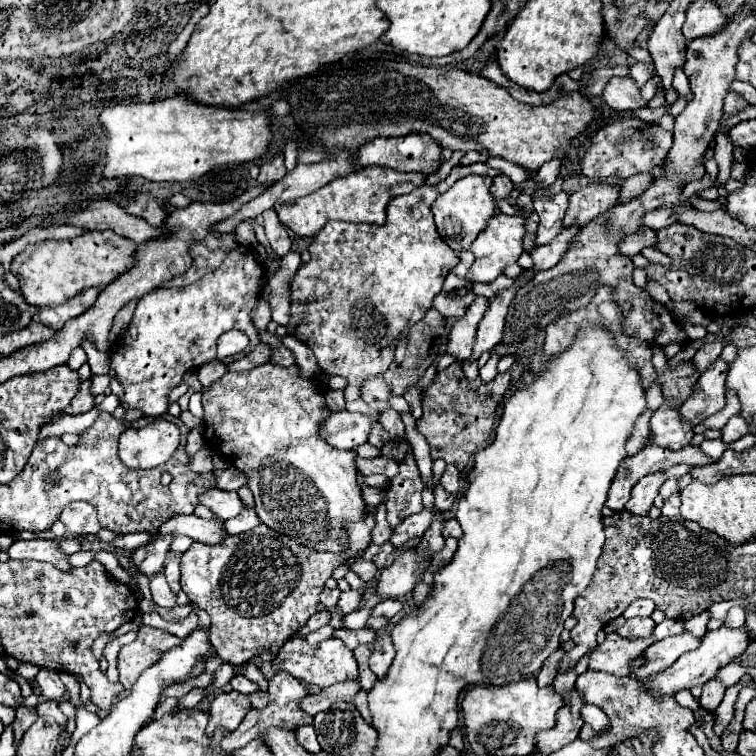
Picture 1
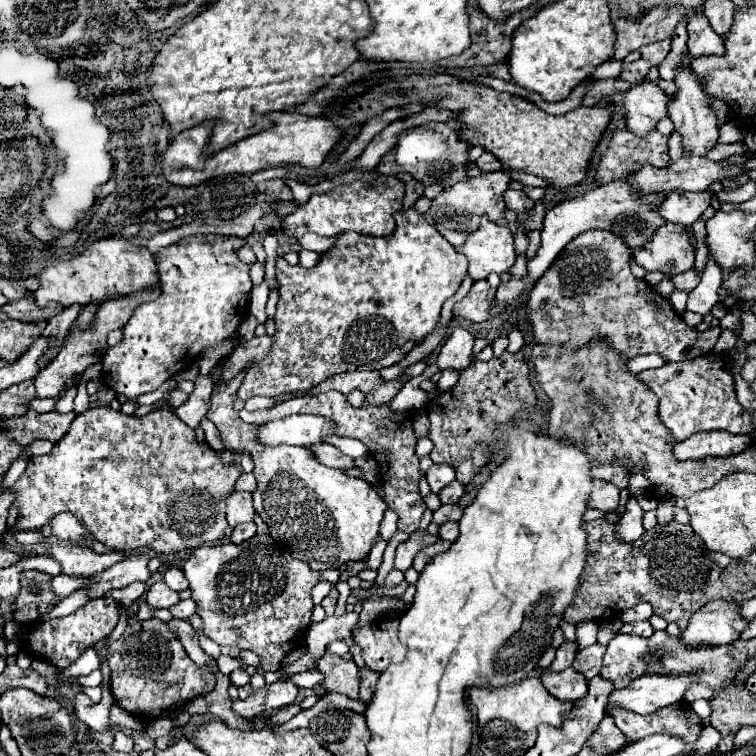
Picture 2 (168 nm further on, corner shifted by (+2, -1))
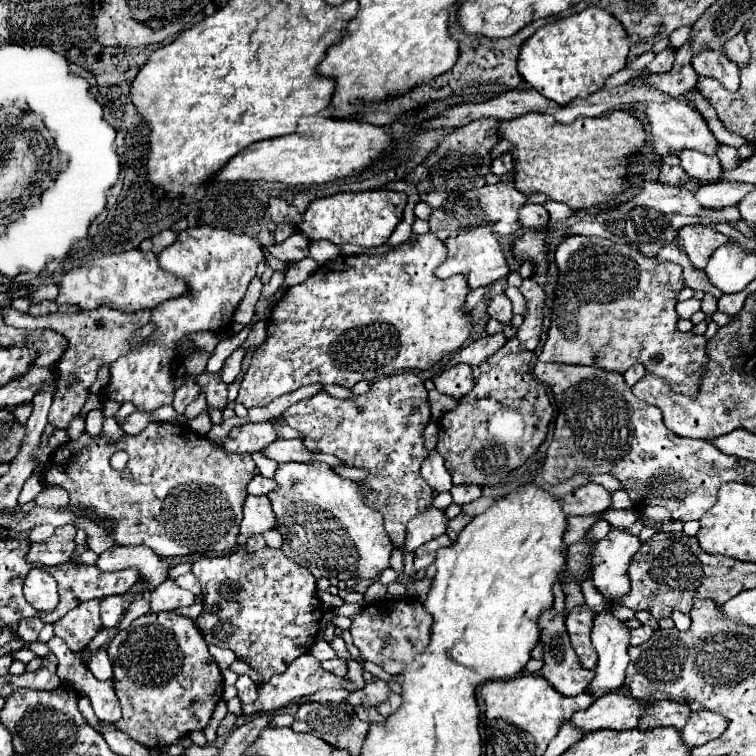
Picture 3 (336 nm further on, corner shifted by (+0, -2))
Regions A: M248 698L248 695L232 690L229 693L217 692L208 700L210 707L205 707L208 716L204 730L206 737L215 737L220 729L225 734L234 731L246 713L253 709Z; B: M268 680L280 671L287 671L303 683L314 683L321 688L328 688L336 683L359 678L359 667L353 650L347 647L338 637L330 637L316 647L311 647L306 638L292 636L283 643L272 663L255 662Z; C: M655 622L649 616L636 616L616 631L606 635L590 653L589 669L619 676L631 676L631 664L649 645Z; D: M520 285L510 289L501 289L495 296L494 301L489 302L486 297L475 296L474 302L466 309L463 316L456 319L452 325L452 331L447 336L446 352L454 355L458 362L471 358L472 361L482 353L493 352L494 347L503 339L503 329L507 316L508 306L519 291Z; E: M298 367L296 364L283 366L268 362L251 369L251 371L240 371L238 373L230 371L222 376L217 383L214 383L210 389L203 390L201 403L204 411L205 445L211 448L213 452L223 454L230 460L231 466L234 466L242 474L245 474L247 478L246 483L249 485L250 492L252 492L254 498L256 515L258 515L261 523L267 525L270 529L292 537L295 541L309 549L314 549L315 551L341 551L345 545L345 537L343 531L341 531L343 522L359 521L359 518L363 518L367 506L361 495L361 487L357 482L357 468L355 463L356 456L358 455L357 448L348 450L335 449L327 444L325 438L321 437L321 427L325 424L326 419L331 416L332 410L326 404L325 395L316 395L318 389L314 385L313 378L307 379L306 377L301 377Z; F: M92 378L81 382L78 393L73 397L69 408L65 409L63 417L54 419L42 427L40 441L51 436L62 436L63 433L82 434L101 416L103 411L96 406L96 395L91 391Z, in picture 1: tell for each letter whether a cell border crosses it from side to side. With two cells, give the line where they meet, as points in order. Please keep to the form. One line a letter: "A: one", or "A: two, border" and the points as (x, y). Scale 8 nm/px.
A: one
B: one
C: two, border (615, 633), (627, 639), (650, 637)
D: two, border (489, 302), (477, 324), (476, 335), (470, 354), (471, 357)
E: one
F: two, border (95, 406), (82, 413), (65, 414)

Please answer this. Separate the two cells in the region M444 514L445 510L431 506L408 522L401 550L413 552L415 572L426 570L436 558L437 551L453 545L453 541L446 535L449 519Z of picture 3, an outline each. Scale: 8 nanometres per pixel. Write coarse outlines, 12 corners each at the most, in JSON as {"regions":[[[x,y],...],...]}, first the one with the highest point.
{"regions":[[[433,506],[408,522],[402,552],[446,534],[445,510]],[[445,534],[413,551],[415,572],[426,570],[441,548],[453,541]]]}

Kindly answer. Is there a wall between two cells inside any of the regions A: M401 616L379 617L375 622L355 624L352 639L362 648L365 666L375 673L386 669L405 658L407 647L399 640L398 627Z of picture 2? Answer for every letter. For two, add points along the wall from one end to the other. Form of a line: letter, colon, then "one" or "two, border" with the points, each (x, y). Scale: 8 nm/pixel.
A: one

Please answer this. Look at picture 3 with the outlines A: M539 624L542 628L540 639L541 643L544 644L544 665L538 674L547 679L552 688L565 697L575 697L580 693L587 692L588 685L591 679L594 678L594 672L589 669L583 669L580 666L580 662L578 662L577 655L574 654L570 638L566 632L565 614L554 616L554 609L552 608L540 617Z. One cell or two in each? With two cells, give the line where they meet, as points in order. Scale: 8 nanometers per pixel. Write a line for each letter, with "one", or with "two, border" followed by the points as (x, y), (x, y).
A: one

